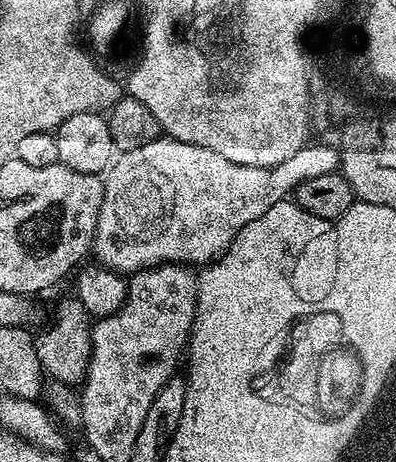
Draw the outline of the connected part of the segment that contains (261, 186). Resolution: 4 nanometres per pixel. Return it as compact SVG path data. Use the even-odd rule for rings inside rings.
M159 137L156 141L152 141L148 145L140 145L140 149L132 149L131 151L123 151L115 158L112 166L104 175L104 201L100 205L100 217L96 225L96 233L94 234L94 245L92 255L101 266L108 268L109 271L117 271L123 276L130 277L140 271L149 271L151 267L160 267L163 263L180 263L183 265L195 265L194 263L202 263L201 265L209 265L230 248L232 241L236 237L236 233L240 233L240 229L244 229L244 225L248 225L248 221L256 221L256 217L261 217L264 213L268 213L268 209L272 209L272 205L283 202L289 193L297 192L298 186L304 181L308 181L308 177L324 177L325 175L335 174L340 167L340 151L337 146L329 147L326 143L317 143L311 141L292 155L288 157L288 161L284 161L275 167L257 167L256 165L236 165L236 161L228 161L228 157L220 157L220 153L212 153L212 149L204 149L200 145L188 145L184 141L176 141L169 137Z

